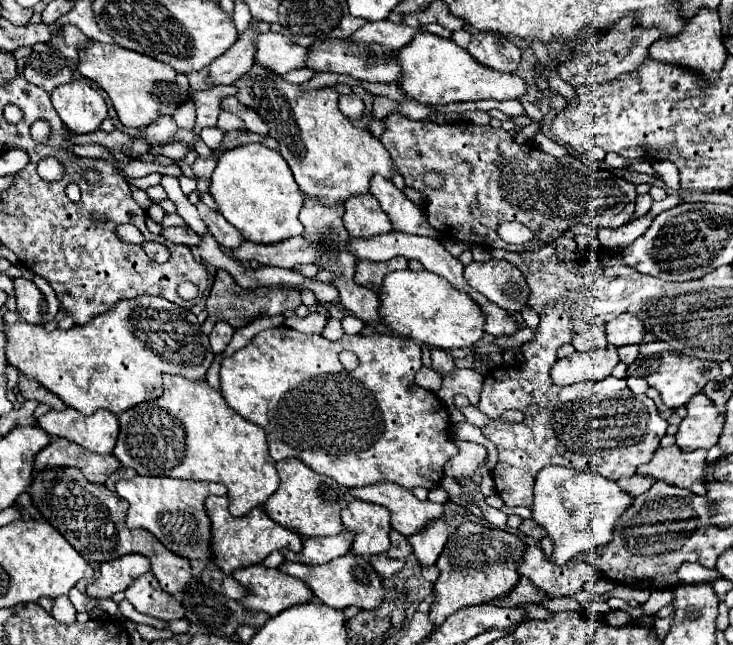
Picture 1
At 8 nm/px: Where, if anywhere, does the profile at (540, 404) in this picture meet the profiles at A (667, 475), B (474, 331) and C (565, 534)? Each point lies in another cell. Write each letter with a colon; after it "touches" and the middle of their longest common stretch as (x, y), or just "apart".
A: touches (646, 461)
B: apart
C: touches (566, 466)

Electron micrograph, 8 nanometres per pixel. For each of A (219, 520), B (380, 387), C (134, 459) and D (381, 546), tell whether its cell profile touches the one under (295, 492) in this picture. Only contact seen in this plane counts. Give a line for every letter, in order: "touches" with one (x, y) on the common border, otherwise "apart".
A: touches (281, 525)
B: touches (314, 471)
C: touches (278, 485)
D: touches (340, 516)

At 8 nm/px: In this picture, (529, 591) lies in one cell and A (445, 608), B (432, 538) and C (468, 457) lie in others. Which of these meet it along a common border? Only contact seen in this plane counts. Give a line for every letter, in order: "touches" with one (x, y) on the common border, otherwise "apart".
A: touches (507, 592)
B: apart
C: apart

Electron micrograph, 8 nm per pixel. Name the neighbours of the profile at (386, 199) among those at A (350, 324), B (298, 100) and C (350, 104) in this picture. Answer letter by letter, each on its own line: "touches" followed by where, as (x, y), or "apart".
A: apart
B: touches (379, 175)
C: apart

